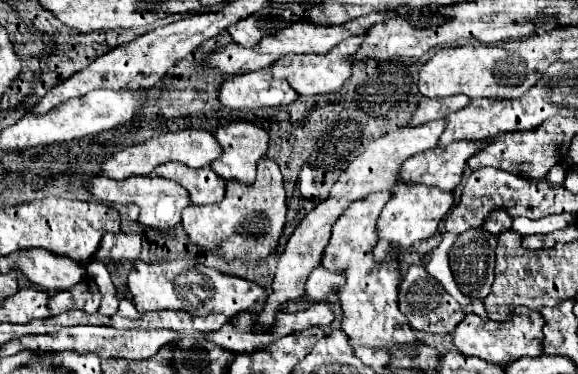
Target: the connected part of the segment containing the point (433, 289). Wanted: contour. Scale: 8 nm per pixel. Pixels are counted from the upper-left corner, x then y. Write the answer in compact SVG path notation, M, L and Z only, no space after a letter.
M410 266L402 284L400 284L400 296L398 296L398 308L408 318L408 324L412 330L420 330L426 334L450 334L456 324L466 316L460 308L460 304L424 270L424 266Z

